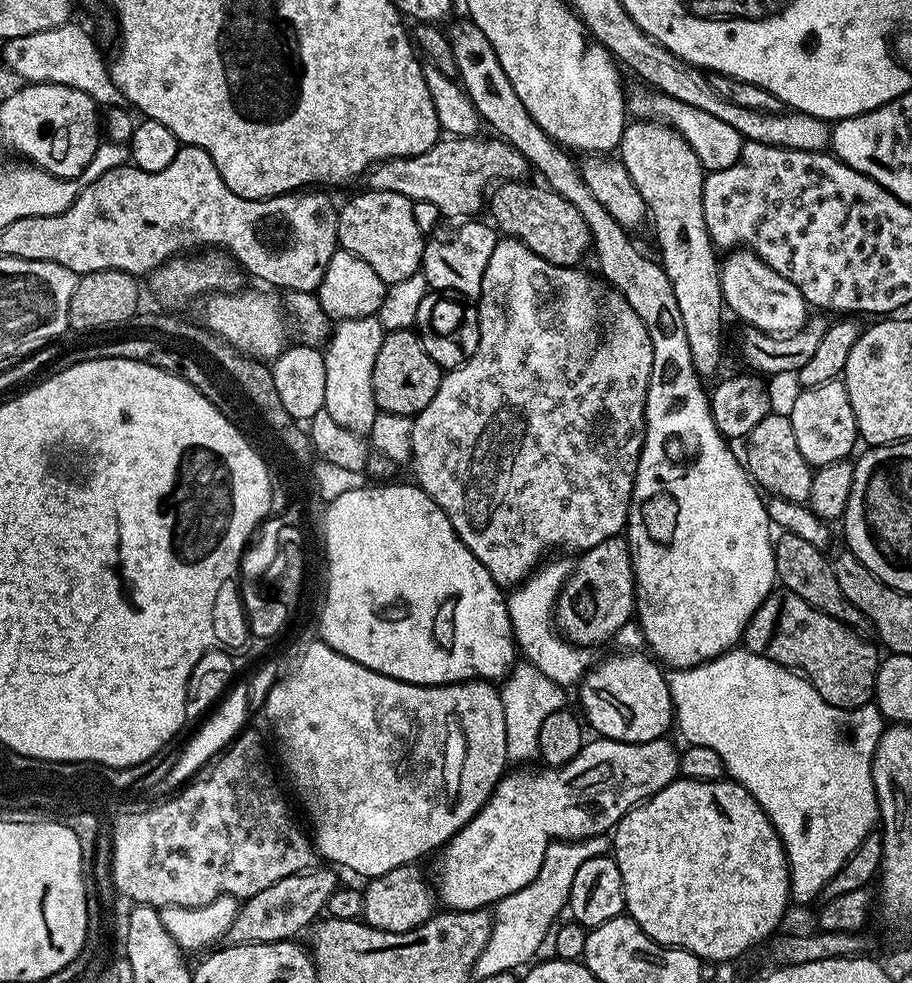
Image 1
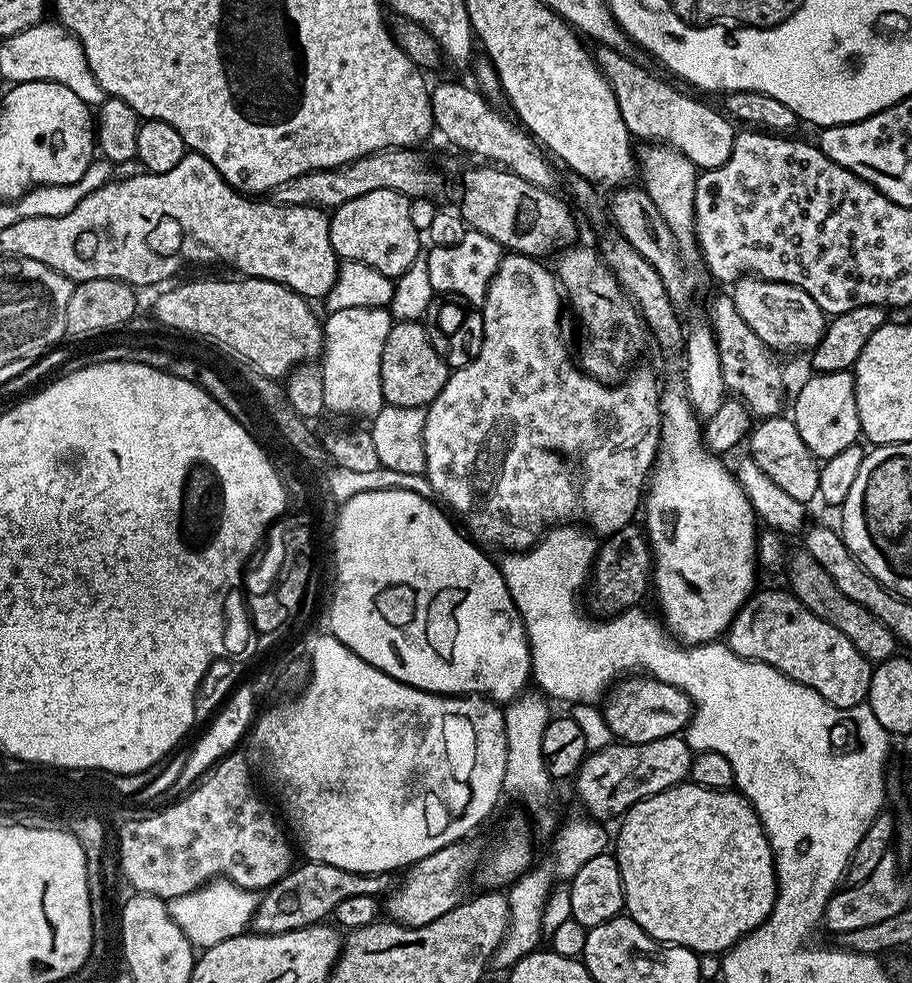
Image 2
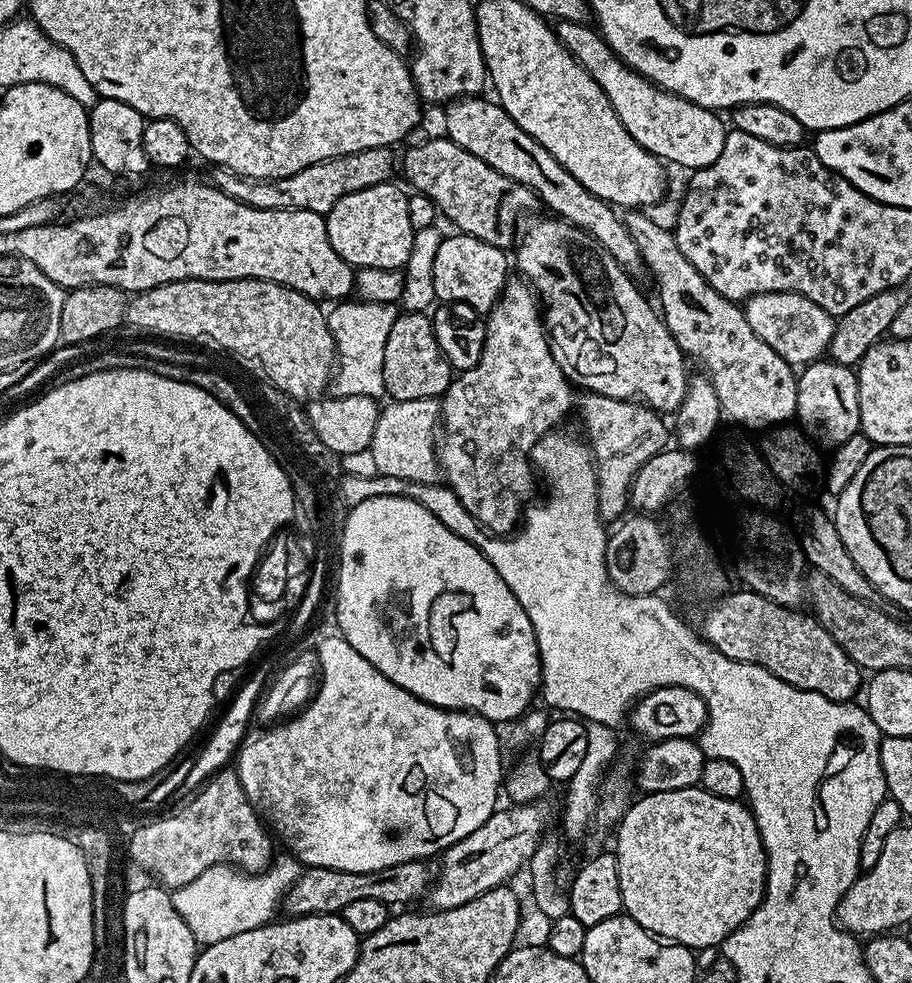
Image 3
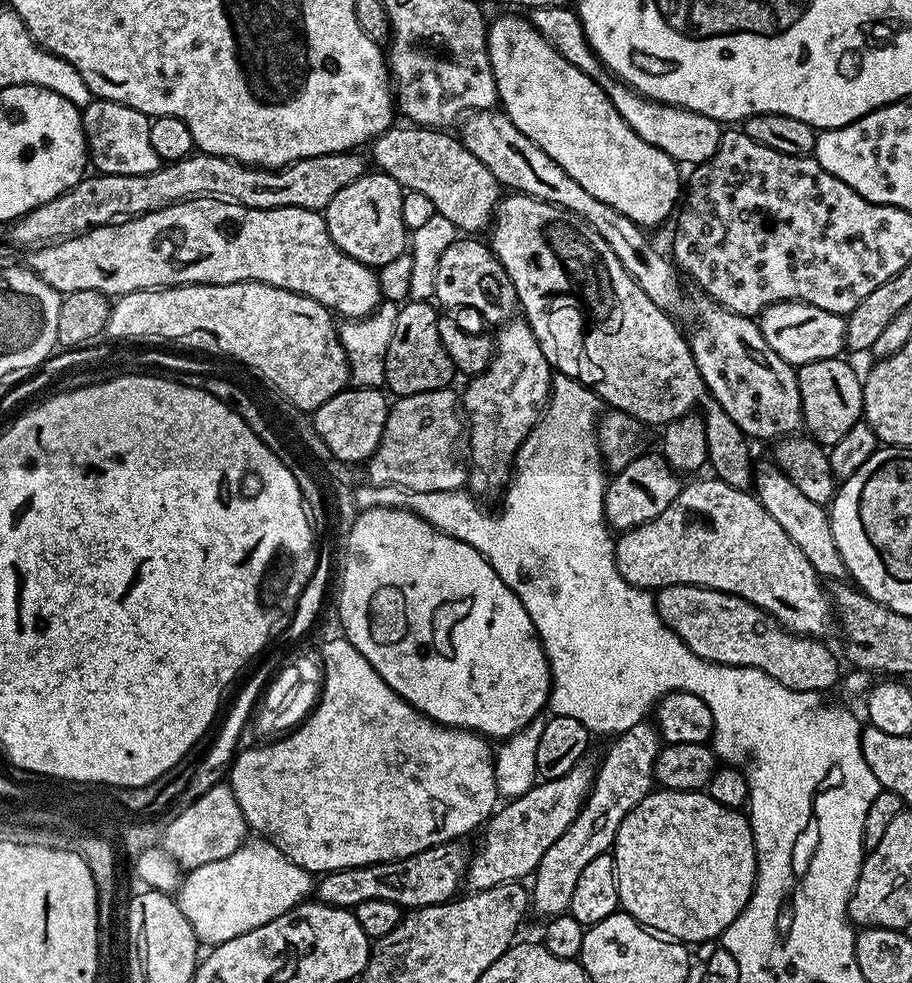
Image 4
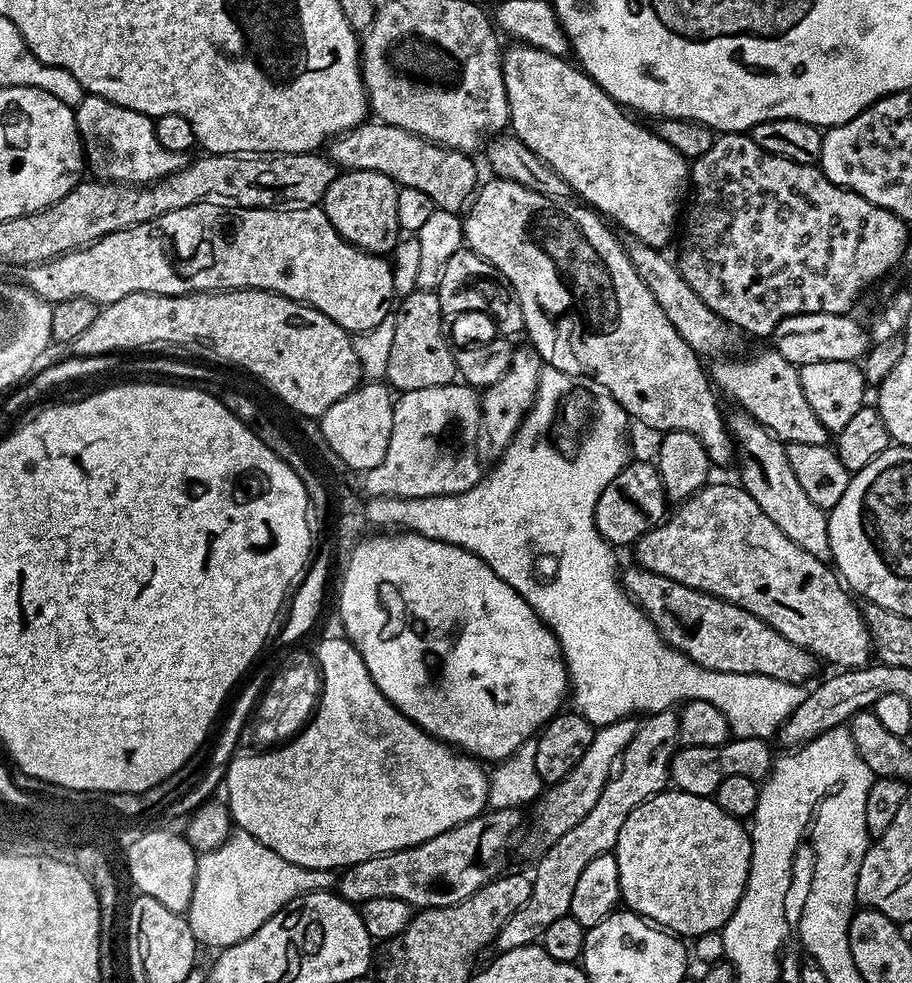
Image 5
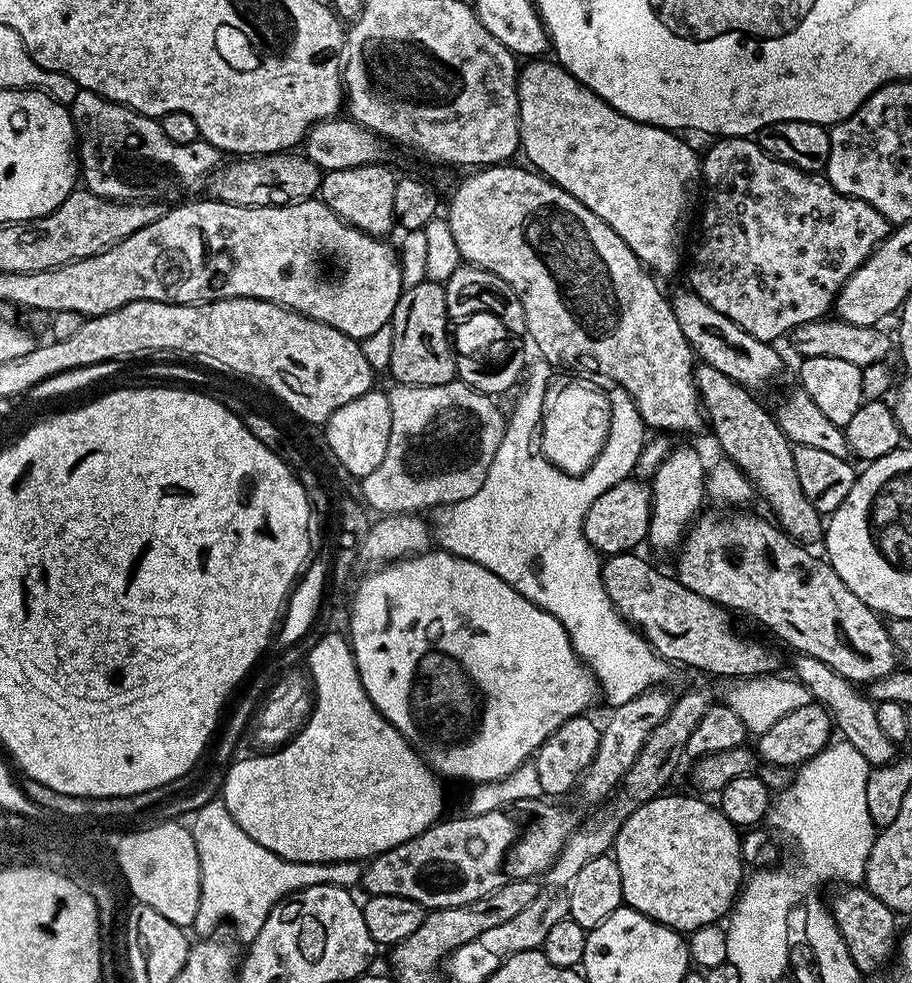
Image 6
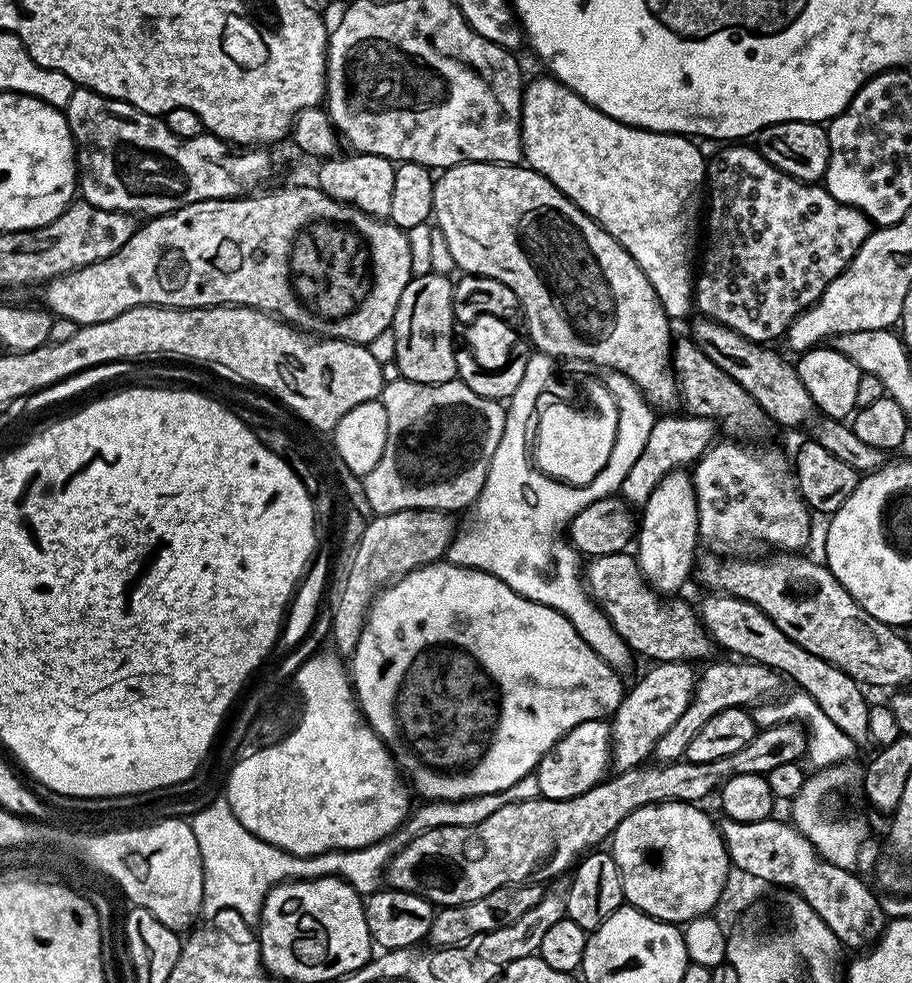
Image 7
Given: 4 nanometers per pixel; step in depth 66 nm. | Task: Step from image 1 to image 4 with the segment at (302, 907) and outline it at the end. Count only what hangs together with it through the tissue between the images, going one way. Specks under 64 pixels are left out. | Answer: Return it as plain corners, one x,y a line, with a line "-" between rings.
460,842
439,844
410,858
325,872
315,881
315,899
321,904
349,910
356,909
358,902
374,898
394,902
404,910
425,908
431,904
447,904
461,891
460,884
462,888
466,880
470,852
462,845

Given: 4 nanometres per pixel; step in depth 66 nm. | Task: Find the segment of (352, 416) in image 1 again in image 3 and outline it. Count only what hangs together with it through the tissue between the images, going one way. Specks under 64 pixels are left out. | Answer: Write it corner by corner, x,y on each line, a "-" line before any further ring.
348,298
333,303
326,315
330,334
336,343
336,366
331,391
336,391
340,398
364,395
379,401
385,395
382,361
386,359
386,338
390,338
390,329
394,327
398,315
397,305

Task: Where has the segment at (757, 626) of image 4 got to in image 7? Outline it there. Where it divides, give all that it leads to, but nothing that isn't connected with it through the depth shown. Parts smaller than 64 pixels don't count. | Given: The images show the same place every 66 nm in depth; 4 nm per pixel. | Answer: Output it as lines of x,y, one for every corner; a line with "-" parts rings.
627,551
618,554
606,554
605,556
594,556
586,564
586,587
588,595
600,605
600,609
610,618
612,628
620,637
628,643
629,649
640,656
649,656
649,661
663,662
666,660
682,660
685,662
707,661
714,649
714,641
704,628
700,620
700,613
695,607
692,608
680,598
665,598
647,582
640,569
635,555

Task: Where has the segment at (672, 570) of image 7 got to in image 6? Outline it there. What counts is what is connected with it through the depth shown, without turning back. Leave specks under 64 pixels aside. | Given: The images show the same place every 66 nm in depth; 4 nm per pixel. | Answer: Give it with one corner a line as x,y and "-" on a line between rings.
673,447
650,477
652,517
647,543
656,552
679,549
692,521
701,515
700,503
706,500
706,463
696,448

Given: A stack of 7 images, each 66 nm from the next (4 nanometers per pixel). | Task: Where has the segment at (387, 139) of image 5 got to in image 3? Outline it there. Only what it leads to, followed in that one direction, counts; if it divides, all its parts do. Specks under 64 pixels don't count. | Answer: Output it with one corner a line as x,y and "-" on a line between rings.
441,138
441,140
424,140
421,144
416,144
413,148
408,148
402,152
402,172
404,176
413,184
415,191
421,196
429,196
436,203
437,213
444,216
453,224
457,233
473,236
482,242
490,242
490,246
498,246
505,250
513,247
517,239
516,219
524,216
527,212
532,212
538,208
538,197
531,192
524,184
515,184
506,174
498,174
494,166
486,166
482,158
474,158
470,150
462,150
453,140

